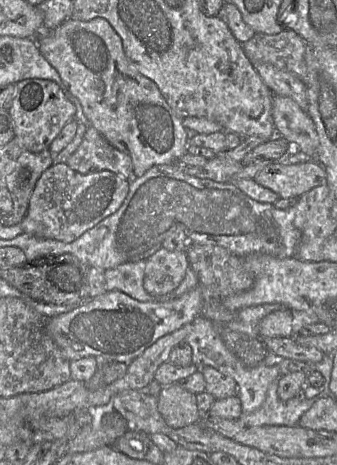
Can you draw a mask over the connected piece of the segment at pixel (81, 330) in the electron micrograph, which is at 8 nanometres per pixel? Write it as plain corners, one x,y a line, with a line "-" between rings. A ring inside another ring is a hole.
199,286
167,302
141,302
119,291
106,291
70,312
51,317
47,333
69,361
94,357
129,364
161,337
190,324
202,310

